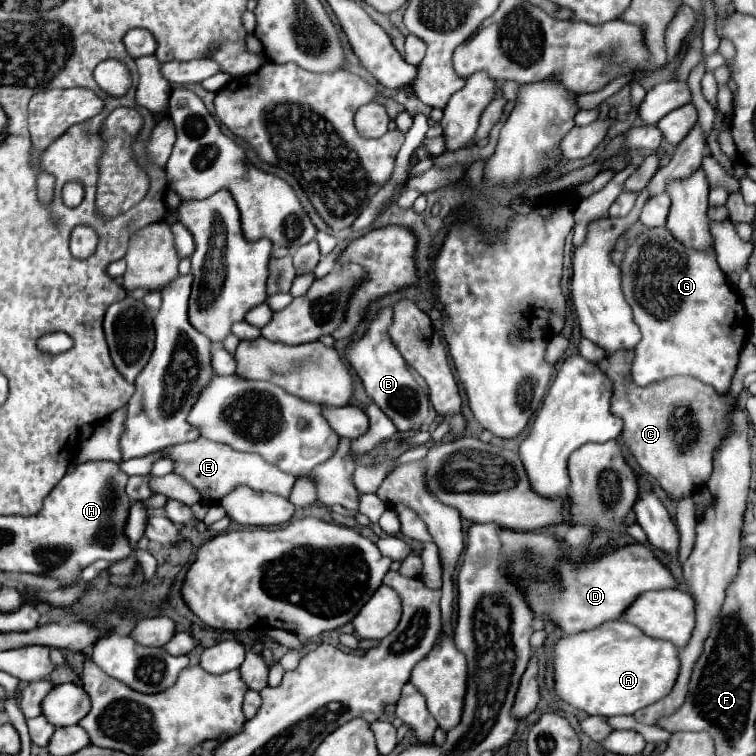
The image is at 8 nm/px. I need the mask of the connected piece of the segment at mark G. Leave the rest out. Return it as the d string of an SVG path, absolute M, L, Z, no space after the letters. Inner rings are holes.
M651 228L637 236L637 240L625 252L621 266L623 292L627 304L633 308L637 326L641 328L641 342L635 348L633 360L633 382L639 386L649 386L663 382L669 376L693 376L705 384L711 384L719 394L725 394L731 386L731 378L737 368L741 346L745 344L747 332L751 328L745 314L745 306L731 284L727 284L715 256L707 252L689 252L683 244L677 244L669 230Z

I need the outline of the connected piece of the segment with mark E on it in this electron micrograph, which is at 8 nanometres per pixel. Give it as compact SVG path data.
M205 438L169 446L169 448L161 450L161 454L163 454L163 458L173 460L173 464L175 464L173 472L179 474L181 478L185 478L191 486L195 486L201 494L201 500L211 500L211 502L219 502L227 492L231 492L233 488L237 488L241 484L245 484L257 492L273 492L273 494L287 498L297 480L293 474L281 472L277 466L265 462L257 454L237 452L225 444L217 444L217 442L211 442Z

